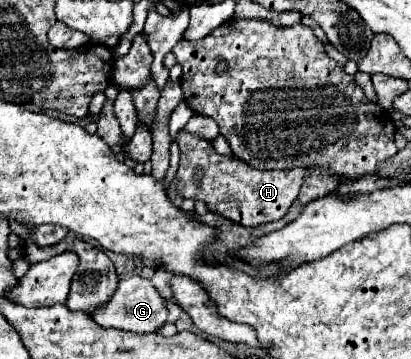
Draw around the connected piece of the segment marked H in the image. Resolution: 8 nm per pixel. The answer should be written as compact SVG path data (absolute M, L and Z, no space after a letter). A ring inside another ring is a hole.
M189 132L177 134L177 144L181 152L181 162L177 170L179 192L183 198L203 200L211 212L223 214L225 218L239 222L243 226L261 226L273 220L279 220L295 202L301 182L305 180L305 170L255 170L249 164L237 160L235 156L221 156L213 150L211 144L193 136ZM201 168L201 184L193 182L193 172Z

